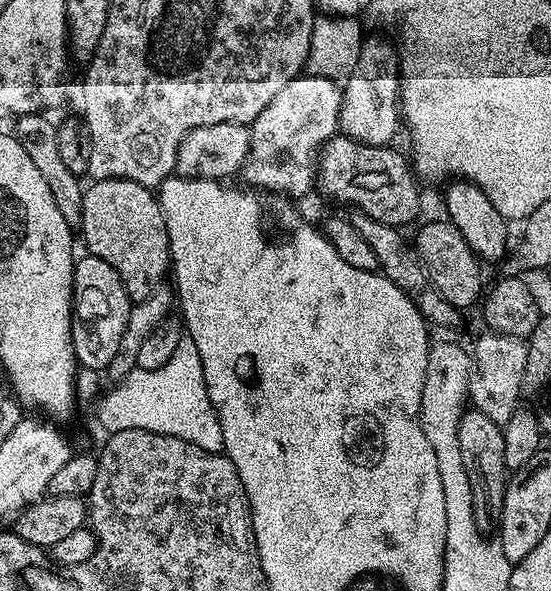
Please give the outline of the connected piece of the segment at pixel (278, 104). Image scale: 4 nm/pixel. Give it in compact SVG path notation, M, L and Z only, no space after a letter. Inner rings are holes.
M302 74L288 84L284 84L283 88L276 92L267 108L264 108L260 116L250 124L250 150L240 171L241 178L245 180L243 183L253 189L281 193L294 200L299 200L298 198L306 195L316 182L317 160L321 146L339 133L338 117L341 103L342 86L332 79Z

